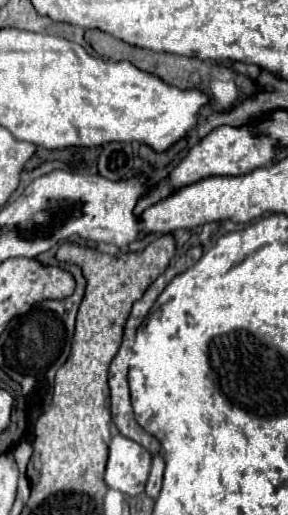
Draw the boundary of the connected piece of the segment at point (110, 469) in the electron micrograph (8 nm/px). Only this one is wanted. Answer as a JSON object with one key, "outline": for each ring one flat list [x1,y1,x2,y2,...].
{"outline":[[114,433,104,475,104,481,110,489,118,489,130,497,140,495,146,487,150,467,152,455,142,445,132,439,124,439,120,433]]}

